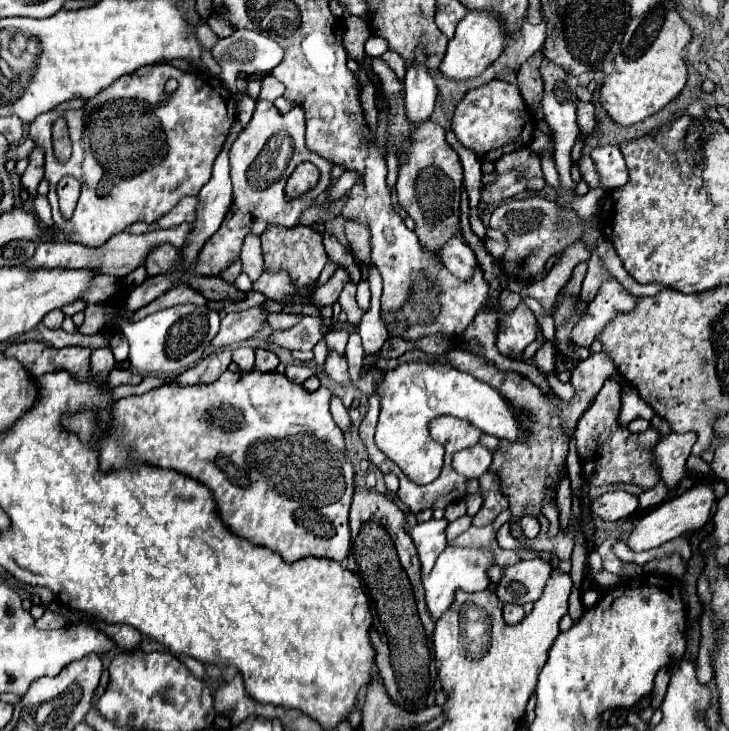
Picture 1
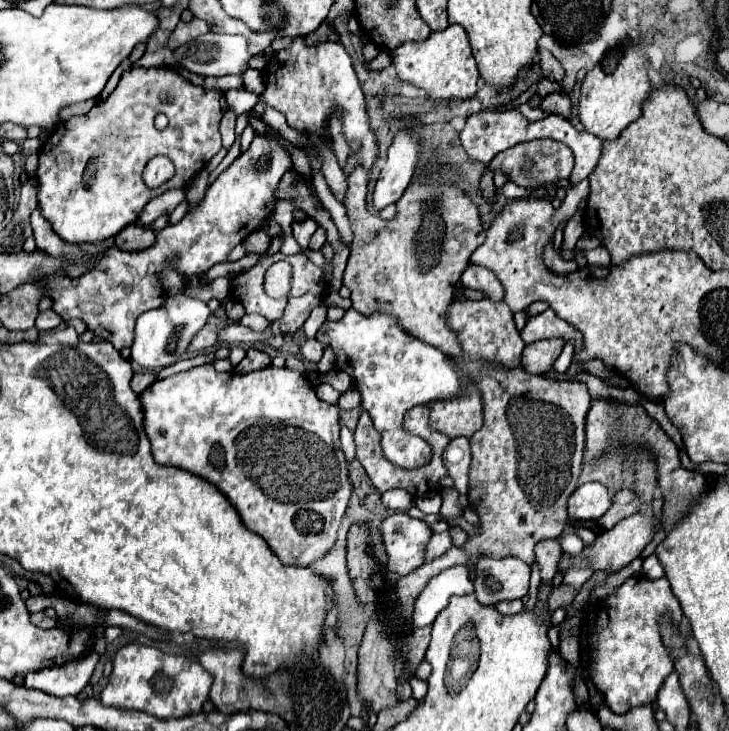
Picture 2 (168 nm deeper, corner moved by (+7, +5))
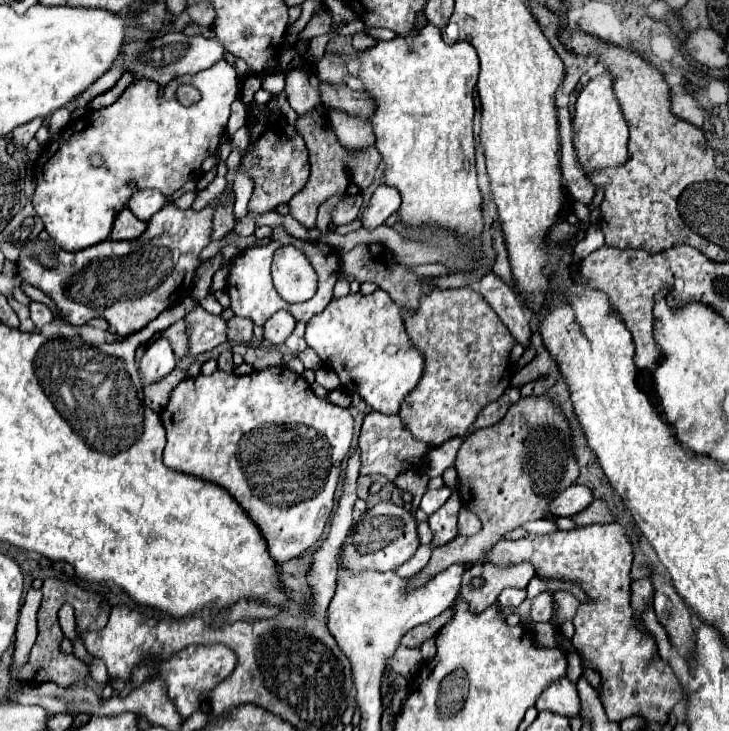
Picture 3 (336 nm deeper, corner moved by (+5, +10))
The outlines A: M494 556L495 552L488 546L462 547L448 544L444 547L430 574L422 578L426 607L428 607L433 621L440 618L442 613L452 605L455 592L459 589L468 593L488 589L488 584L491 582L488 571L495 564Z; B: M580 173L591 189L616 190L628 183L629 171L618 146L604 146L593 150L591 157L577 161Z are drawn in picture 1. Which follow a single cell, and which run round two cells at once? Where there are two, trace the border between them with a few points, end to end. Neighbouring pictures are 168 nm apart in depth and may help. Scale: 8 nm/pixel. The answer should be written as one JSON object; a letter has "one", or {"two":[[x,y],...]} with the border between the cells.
{"A":"one","B":{"two":[[591,157],[595,163],[596,173],[602,187]]}}

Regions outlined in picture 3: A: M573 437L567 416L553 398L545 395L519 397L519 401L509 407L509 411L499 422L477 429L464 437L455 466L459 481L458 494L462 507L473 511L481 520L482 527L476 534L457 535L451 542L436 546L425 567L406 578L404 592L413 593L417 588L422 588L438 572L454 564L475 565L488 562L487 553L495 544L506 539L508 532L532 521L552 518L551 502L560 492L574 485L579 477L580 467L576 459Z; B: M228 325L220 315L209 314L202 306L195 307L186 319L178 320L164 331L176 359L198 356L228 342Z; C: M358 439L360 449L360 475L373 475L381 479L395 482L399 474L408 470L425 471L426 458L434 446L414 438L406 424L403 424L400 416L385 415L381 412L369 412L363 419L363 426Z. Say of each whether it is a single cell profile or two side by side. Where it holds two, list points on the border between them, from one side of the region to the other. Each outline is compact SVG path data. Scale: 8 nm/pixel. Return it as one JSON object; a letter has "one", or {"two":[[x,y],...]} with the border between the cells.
{"A":"one","B":{"two":[[186,318],[189,336],[190,354]]},"C":"one"}

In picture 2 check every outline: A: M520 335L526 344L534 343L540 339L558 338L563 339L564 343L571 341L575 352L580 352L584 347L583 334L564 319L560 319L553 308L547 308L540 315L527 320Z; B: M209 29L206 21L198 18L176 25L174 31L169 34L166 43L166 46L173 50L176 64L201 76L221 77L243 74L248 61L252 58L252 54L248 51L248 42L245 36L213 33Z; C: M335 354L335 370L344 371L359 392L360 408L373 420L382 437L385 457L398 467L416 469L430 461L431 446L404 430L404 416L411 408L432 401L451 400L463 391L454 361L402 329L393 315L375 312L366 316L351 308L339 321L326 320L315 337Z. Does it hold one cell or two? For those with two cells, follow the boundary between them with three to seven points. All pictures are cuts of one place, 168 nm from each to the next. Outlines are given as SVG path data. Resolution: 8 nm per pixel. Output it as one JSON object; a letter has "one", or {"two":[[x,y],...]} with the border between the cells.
{"A":"one","B":{"two":[[209,31],[200,34],[185,44],[180,44],[173,50]]},"C":"one"}

